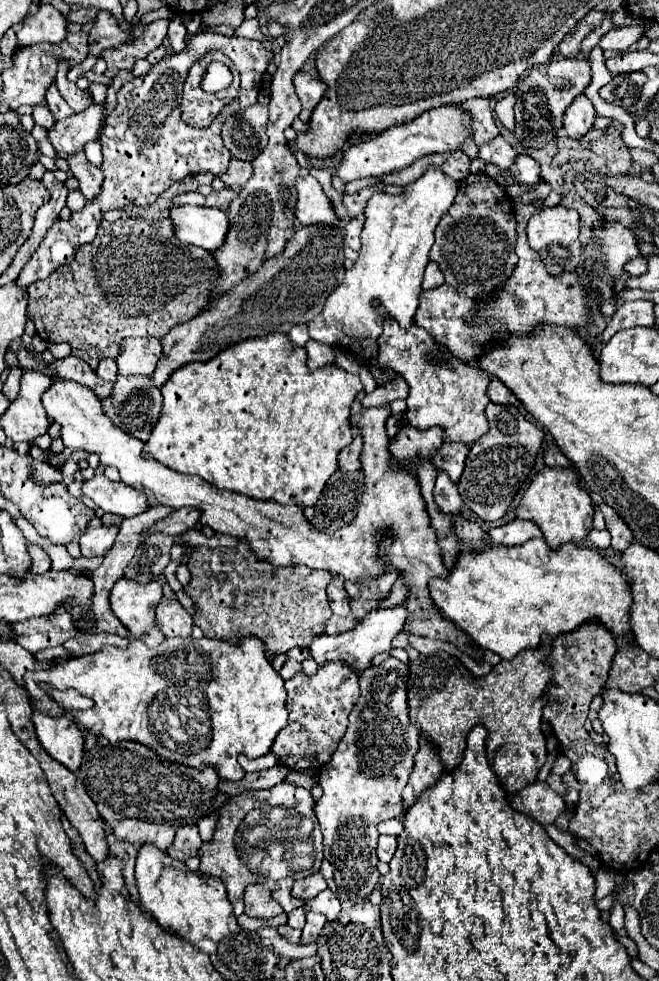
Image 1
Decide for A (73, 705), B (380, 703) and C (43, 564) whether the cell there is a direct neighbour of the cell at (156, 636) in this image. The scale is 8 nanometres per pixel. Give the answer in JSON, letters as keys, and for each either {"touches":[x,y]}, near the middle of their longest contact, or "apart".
{"A":"apart","B":"apart","C":"apart"}

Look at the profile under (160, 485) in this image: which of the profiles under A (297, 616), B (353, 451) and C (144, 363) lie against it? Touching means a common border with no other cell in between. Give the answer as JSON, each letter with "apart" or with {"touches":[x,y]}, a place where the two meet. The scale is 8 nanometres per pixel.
{"A":{"touches":[278,565]},"B":{"touches":[362,448]},"C":"apart"}

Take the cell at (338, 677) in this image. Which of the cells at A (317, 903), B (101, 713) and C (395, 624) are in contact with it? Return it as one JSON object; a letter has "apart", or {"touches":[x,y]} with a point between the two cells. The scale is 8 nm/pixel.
{"A":"apart","B":{"touches":[287,716]},"C":{"touches":[344,664]}}

